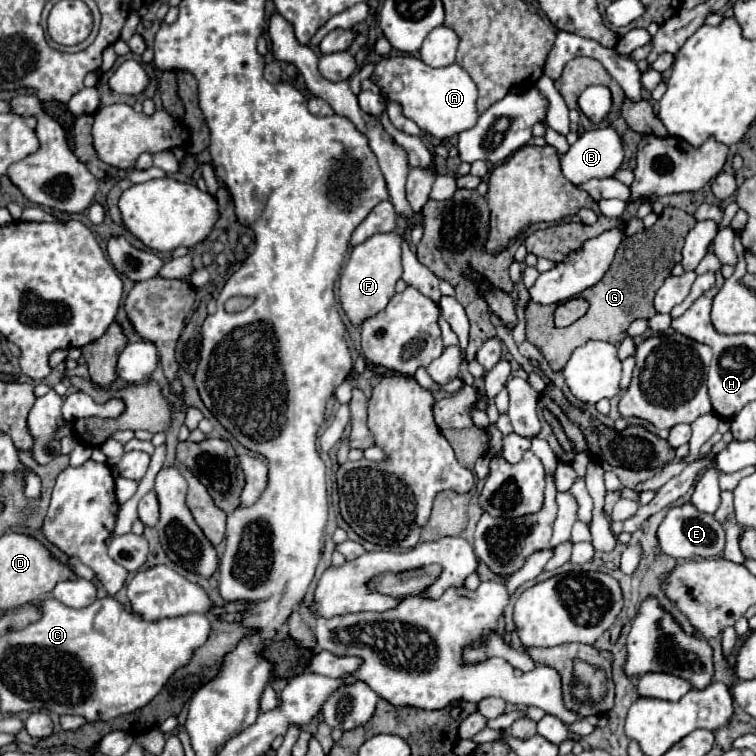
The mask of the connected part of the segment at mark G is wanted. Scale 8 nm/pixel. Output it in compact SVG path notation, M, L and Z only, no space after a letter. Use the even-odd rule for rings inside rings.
M665 207L663 215L651 229L645 229L633 237L625 237L603 279L581 293L581 297L589 301L587 313L569 327L559 329L553 325L553 305L537 305L535 301L529 301L525 307L525 335L543 353L553 371L561 371L567 365L571 353L585 341L601 339L617 345L627 337L627 327L635 319L651 319L655 315L653 295L661 287L661 281L671 275L673 265L681 261L683 241L695 223L697 221L693 215Z

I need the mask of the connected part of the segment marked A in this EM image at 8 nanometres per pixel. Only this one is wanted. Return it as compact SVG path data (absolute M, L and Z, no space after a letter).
M383 57L375 65L375 75L379 75L379 87L389 95L391 101L403 105L405 117L413 119L423 133L429 133L437 139L451 139L465 129L471 129L477 119L477 85L469 73L457 63L449 67L429 67L415 57Z

